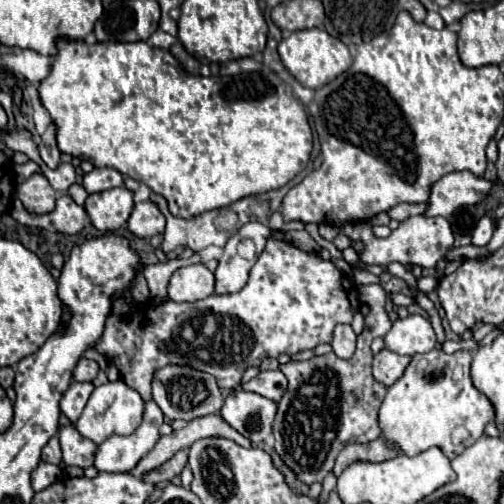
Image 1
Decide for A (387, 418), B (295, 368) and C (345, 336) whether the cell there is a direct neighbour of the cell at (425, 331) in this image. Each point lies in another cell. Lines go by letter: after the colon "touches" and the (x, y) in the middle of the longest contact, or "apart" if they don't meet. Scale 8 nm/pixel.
A: touches (423, 352)
B: touches (388, 329)
C: apart

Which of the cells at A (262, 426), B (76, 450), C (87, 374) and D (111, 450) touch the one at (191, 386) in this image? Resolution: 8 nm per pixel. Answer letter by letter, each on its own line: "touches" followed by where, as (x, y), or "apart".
A: touches (223, 403)
B: apart
C: apart
D: touches (159, 408)

